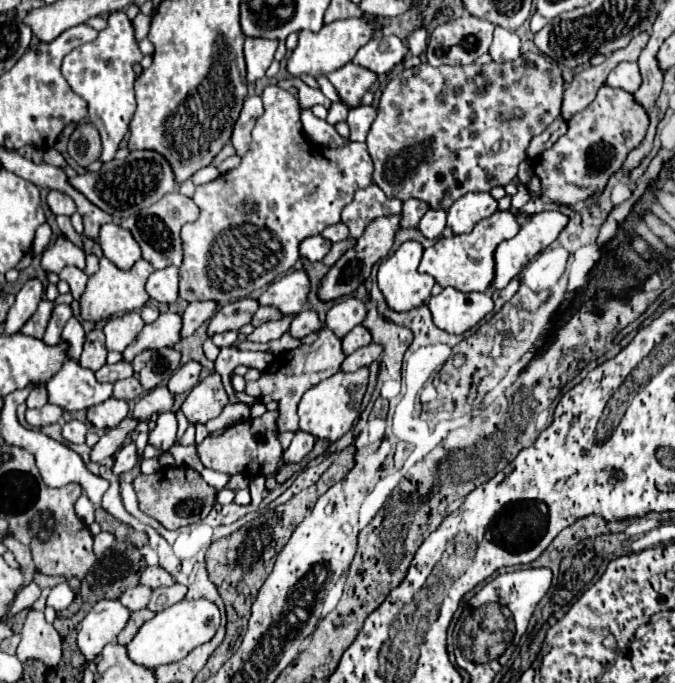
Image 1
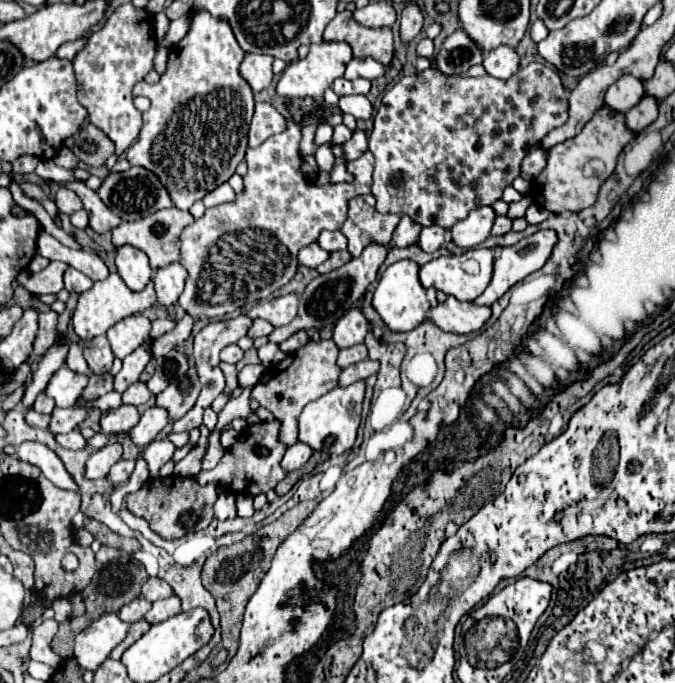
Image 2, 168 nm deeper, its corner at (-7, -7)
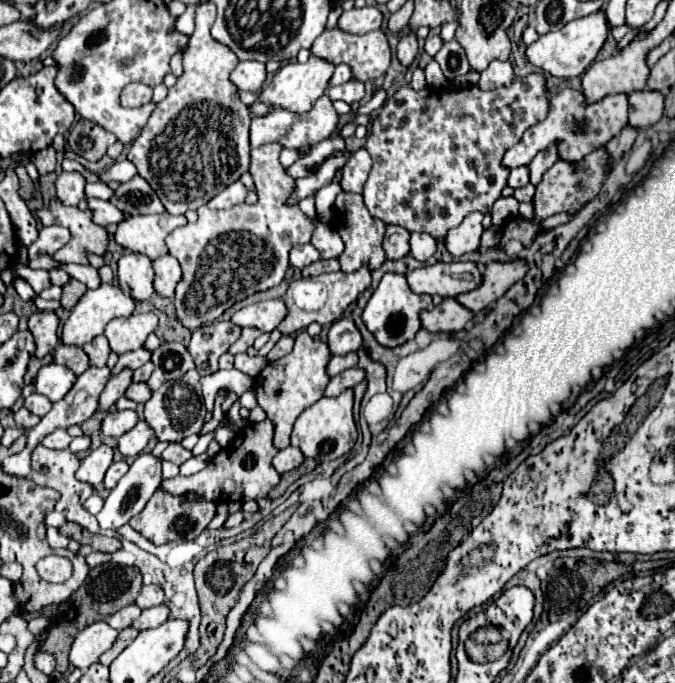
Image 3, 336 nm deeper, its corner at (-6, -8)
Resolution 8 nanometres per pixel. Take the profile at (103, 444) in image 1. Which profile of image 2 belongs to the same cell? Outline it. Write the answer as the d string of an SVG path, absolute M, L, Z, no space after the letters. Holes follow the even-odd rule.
M109 443L103 449L97 449L91 453L91 457L85 463L85 479L101 479L107 477L109 469L121 459L121 445Z

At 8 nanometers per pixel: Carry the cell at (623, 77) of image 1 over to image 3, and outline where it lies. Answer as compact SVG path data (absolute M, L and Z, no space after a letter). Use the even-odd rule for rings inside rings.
M562 90L560 94L554 94L550 98L550 114L546 120L530 126L522 140L512 146L506 156L504 164L508 168L530 164L530 160L536 156L536 152L548 148L550 144L558 144L558 152L562 160L568 162L580 162L586 154L596 150L598 146L604 146L612 136L620 134L620 130L628 124L628 96L626 94L610 94L602 98L600 102L584 106L584 96L578 90Z

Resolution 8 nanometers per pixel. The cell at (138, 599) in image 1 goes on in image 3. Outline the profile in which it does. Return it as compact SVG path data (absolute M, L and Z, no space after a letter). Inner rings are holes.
M130 604L130 606L118 610L116 614L112 614L106 622L108 622L112 628L116 628L116 630L124 630L124 628L132 626L132 622L140 616L140 612L142 612L142 610L140 610L136 604Z

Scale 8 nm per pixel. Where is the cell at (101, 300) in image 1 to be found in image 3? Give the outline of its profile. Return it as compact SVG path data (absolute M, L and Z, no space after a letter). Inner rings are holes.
M100 284L96 290L88 290L78 304L74 306L74 310L70 312L70 318L64 322L62 328L62 344L74 344L74 346L82 346L86 342L90 342L92 338L100 336L104 332L104 326L112 320L112 318L120 318L120 316L130 316L136 308L136 300L128 294L124 294L118 286L114 284Z

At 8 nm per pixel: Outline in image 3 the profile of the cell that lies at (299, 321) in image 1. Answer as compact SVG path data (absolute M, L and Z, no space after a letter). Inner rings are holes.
M282 336L280 342L278 342L270 352L268 352L268 360L274 362L274 360L278 360L278 358L290 354L292 348L294 348L294 338L292 338L292 336Z

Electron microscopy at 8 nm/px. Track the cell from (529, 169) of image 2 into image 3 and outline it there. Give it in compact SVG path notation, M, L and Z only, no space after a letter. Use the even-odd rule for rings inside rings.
M528 166L512 168L510 178L508 178L508 184L510 184L512 188L520 188L520 186L526 186L526 184L530 182L530 176L526 176L526 168L528 168Z

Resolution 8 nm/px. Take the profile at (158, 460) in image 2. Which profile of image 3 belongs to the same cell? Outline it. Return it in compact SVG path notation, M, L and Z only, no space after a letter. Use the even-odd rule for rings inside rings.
M138 454L138 458L130 464L130 470L120 478L120 482L116 484L116 488L110 492L110 496L104 500L104 508L96 514L100 528L110 528L116 530L122 524L126 524L134 514L138 514L144 504L150 500L150 496L154 494L154 490L160 486L162 482L162 472L160 472L160 458L152 456L152 454Z

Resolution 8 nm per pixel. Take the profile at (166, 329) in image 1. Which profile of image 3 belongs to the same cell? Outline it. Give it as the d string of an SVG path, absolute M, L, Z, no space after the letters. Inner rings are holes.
M124 368L122 372L114 374L114 376L108 380L108 384L106 384L106 388L104 388L102 396L100 396L100 406L98 406L98 410L106 410L106 408L114 406L114 402L116 402L120 396L124 396L124 392L126 392L126 388L128 388L130 384L132 384L132 370L130 370L130 368Z

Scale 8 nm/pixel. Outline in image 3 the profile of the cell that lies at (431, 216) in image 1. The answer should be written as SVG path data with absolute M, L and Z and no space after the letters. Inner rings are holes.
M414 232L412 234L412 240L410 240L410 254L416 258L416 260L422 260L426 262L430 256L434 256L436 252L436 240L426 234L426 232Z

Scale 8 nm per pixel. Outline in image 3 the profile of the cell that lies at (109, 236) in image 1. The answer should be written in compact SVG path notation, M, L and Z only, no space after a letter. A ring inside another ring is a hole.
M128 252L118 260L118 284L134 300L144 302L154 294L152 260L146 254Z

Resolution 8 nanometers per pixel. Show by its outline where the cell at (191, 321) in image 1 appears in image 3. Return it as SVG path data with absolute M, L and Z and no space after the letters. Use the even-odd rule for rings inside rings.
M144 346L142 348L138 348L138 350L134 350L134 352L126 352L126 354L122 354L120 356L120 360L118 360L118 364L112 368L112 374L116 374L116 372L120 372L122 368L140 368L142 364L146 364L146 362L150 362L150 356L152 356L152 352L150 350L146 350Z

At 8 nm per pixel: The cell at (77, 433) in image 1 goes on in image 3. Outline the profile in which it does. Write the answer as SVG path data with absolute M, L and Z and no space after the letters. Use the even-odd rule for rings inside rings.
M64 428L54 430L52 434L48 434L48 436L42 440L42 444L44 444L46 448L56 448L56 450L66 450L66 448L70 446L70 442L72 442L72 436L70 436L68 430L64 430Z

